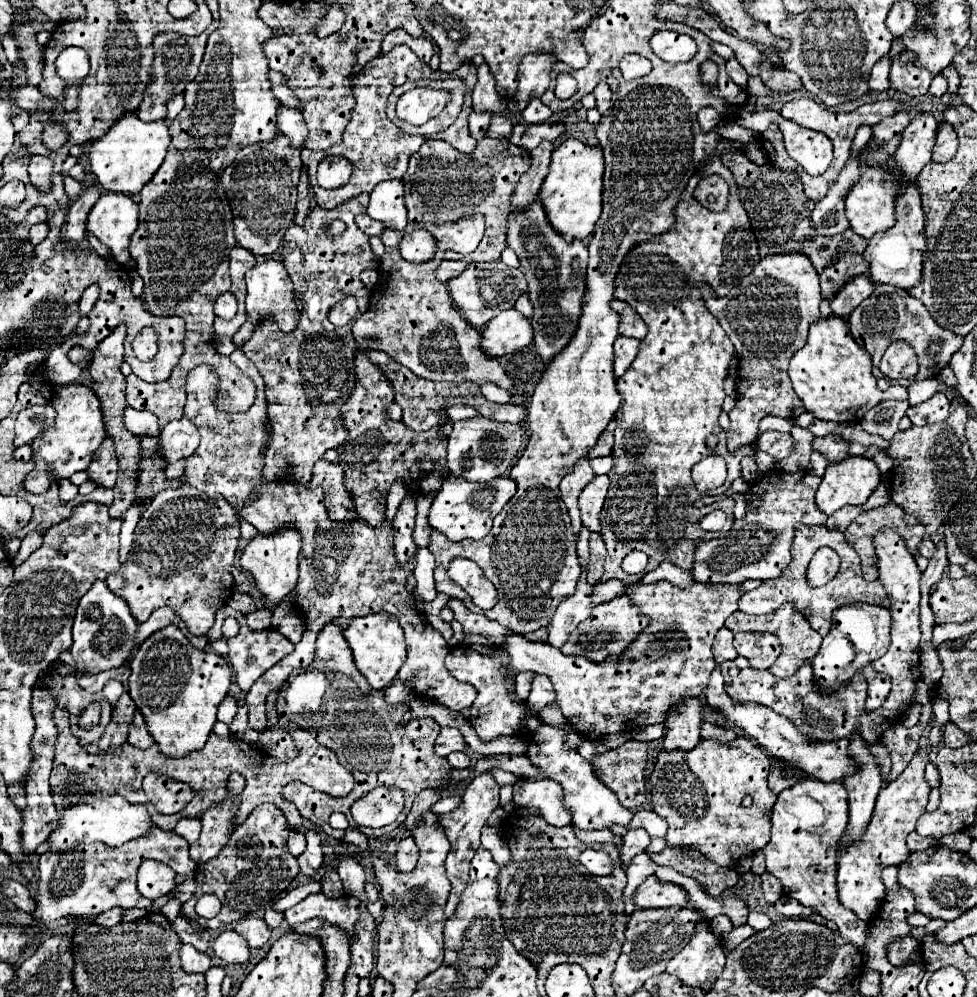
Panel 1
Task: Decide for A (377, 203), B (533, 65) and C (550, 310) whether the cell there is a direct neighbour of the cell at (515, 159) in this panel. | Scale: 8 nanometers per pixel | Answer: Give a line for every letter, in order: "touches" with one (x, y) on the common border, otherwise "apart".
A: touches (407, 215)
B: apart
C: touches (506, 230)

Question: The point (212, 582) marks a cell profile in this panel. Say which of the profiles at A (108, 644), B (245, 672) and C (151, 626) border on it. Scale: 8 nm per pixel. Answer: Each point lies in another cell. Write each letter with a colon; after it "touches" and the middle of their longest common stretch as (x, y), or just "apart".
A: touches (124, 601)
B: touches (214, 618)
C: touches (166, 607)

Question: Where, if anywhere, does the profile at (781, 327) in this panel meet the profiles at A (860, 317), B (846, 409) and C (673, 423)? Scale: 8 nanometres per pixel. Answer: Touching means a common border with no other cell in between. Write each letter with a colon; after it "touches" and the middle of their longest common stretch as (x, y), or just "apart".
A: apart
B: touches (789, 363)
C: touches (722, 296)

